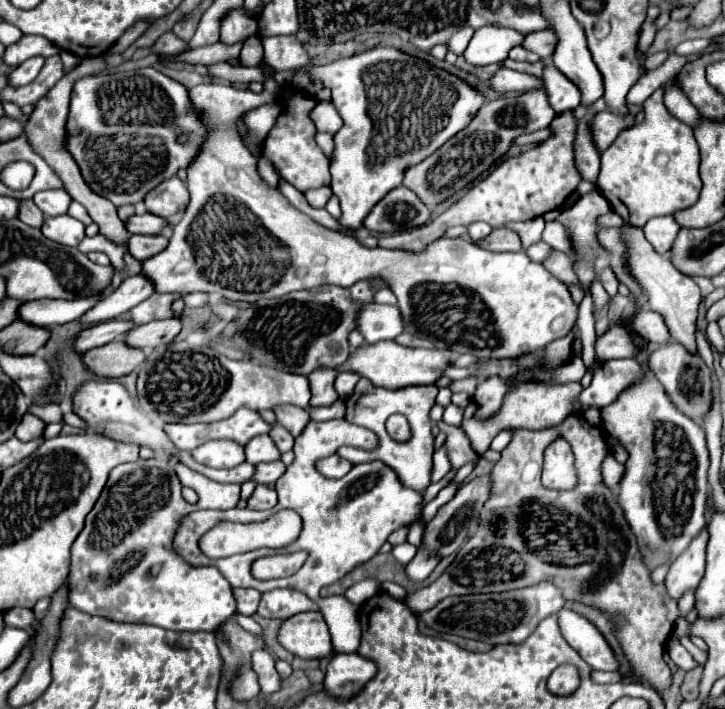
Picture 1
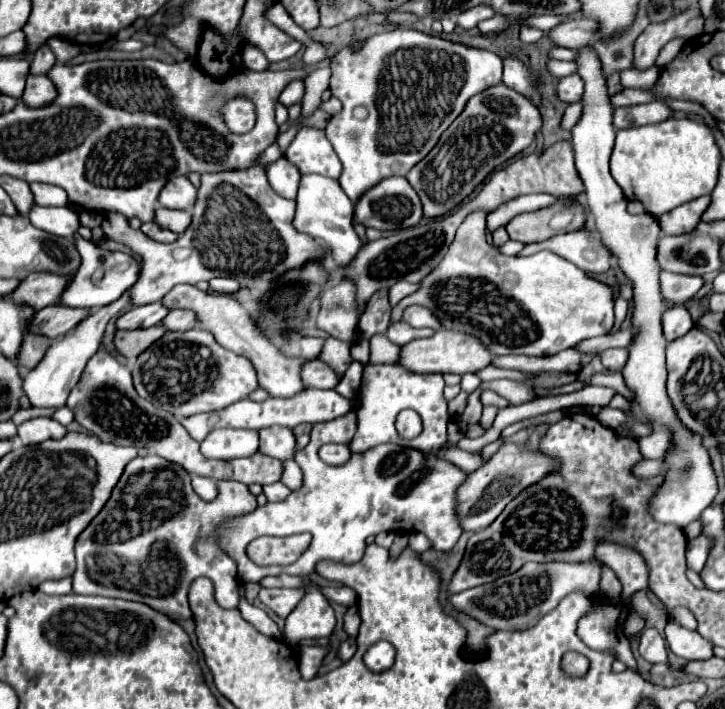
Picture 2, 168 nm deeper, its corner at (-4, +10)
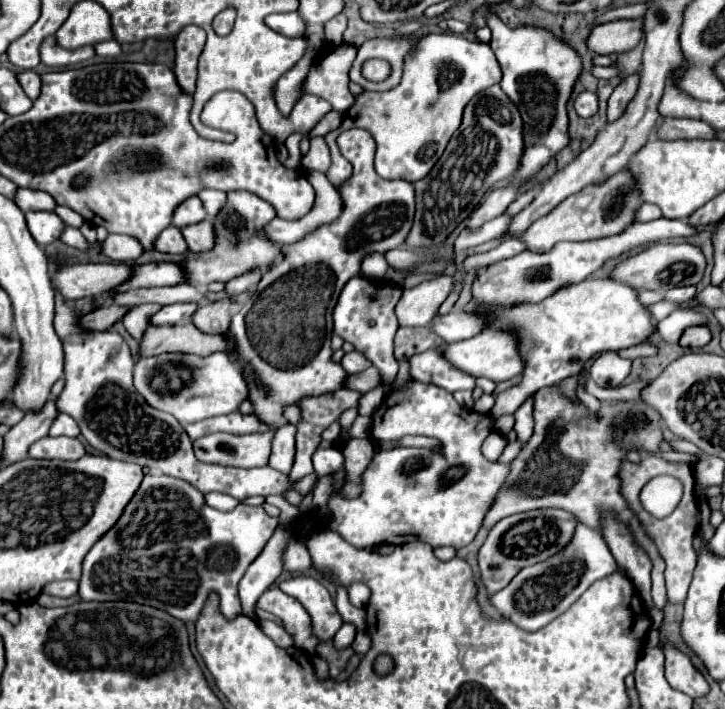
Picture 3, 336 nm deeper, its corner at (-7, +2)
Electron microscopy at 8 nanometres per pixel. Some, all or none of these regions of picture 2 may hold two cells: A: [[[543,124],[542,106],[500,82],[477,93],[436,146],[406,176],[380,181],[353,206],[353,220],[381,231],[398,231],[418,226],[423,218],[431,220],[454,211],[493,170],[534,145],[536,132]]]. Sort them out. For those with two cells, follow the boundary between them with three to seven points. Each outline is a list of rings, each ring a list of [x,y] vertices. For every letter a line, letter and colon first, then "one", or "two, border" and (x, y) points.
A: two, border (406, 176), (406, 180), (419, 197), (423, 217)

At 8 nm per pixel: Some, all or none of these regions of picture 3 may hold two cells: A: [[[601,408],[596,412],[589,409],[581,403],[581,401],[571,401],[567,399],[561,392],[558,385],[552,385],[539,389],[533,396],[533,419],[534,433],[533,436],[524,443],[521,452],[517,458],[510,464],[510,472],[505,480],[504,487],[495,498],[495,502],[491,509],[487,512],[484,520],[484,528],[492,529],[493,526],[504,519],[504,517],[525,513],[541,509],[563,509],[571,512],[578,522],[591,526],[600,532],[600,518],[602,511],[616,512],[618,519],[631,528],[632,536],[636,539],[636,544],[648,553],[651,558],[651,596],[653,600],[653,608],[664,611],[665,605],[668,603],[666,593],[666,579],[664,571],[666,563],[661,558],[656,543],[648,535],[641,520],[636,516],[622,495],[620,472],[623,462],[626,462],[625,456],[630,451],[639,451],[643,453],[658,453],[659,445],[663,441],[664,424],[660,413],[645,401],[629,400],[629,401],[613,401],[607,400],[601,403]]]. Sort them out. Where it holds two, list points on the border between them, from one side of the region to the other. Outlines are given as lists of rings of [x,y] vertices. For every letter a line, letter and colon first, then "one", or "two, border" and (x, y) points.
A: one

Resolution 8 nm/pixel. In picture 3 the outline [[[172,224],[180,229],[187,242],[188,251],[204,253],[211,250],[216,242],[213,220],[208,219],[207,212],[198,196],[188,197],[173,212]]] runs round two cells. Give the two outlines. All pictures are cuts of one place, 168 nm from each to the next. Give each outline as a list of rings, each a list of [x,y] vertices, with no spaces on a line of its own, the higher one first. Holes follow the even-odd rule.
[[[198,196],[188,197],[181,205],[178,205],[173,212],[172,224],[175,228],[183,229],[194,223],[199,223],[208,218]]]
[[[208,218],[180,229],[180,231],[187,242],[188,251],[192,253],[204,253],[211,250],[216,242],[215,226],[213,220]]]

